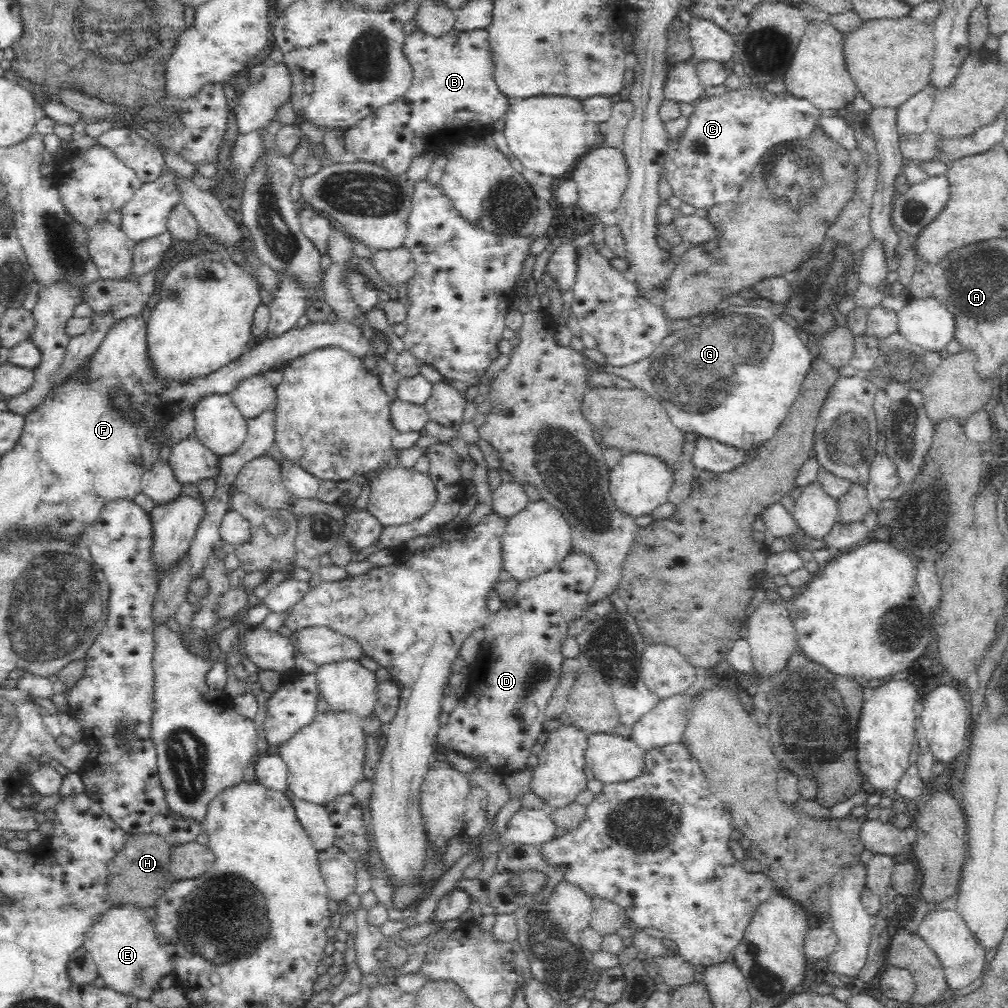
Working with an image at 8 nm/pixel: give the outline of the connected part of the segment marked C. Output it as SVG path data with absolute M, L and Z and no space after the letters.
M746 81L740 90L727 90L722 96L702 97L690 115L690 124L684 135L670 141L666 152L663 175L672 187L673 195L690 204L695 209L709 210L741 195L741 188L748 183L750 174L760 167L761 160L779 143L810 137L810 132L818 125L823 116L818 108L806 100L795 99L790 92L777 95L765 89L753 90L750 81Z

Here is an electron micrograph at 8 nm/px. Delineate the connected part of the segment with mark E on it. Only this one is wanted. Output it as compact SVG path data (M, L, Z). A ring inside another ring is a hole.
M136 905L113 906L99 916L98 922L87 932L83 947L90 953L102 976L105 986L116 993L132 996L138 1000L149 1000L154 992L160 990L160 980L173 972L172 961L154 934L154 925L144 915L143 909Z

